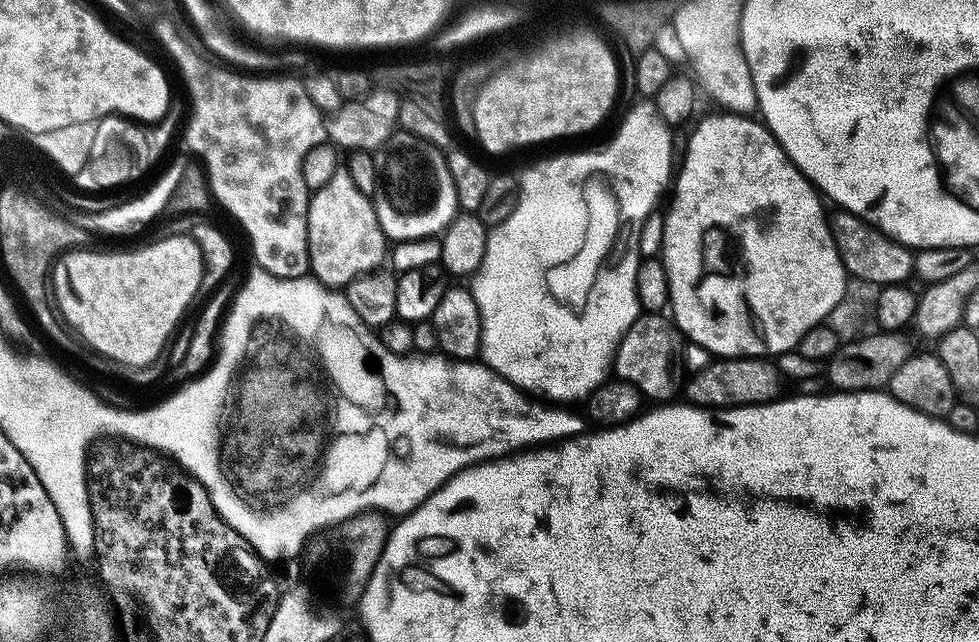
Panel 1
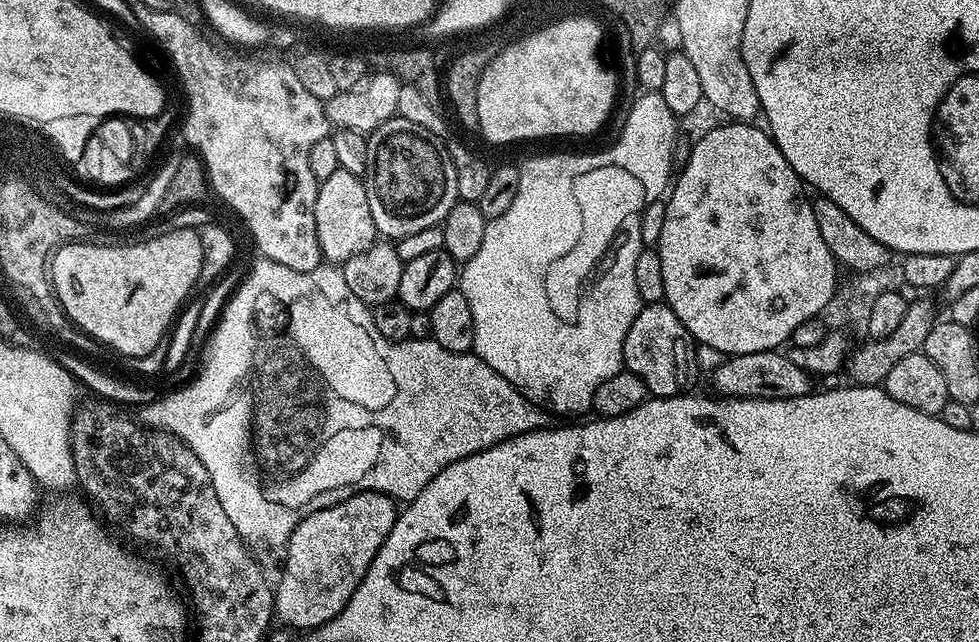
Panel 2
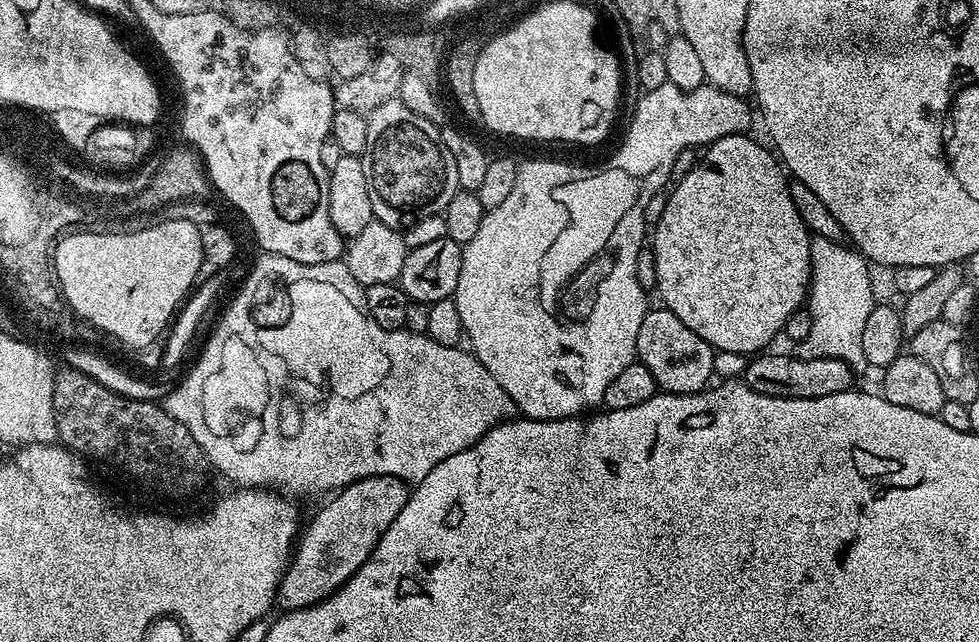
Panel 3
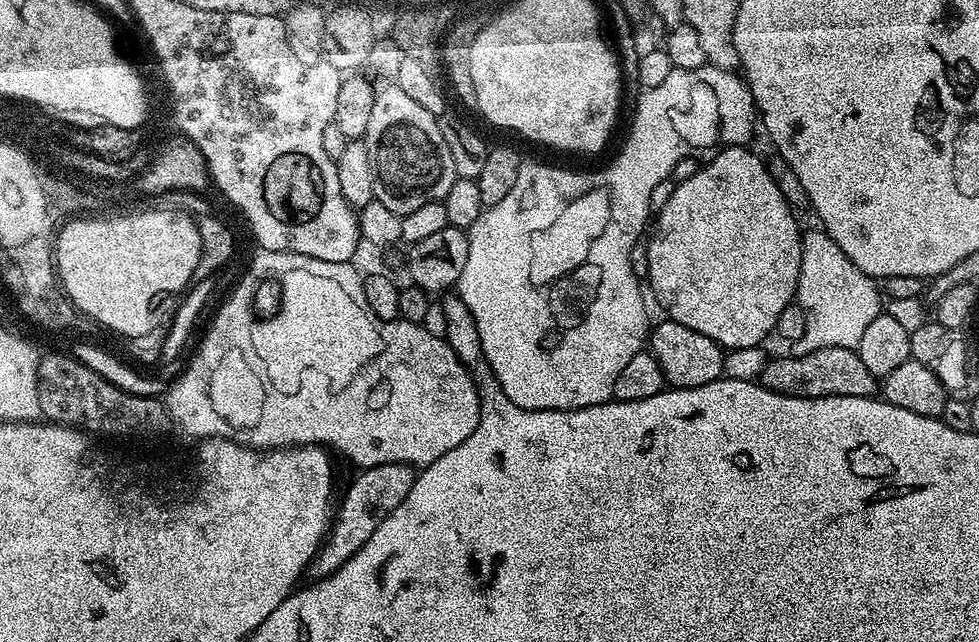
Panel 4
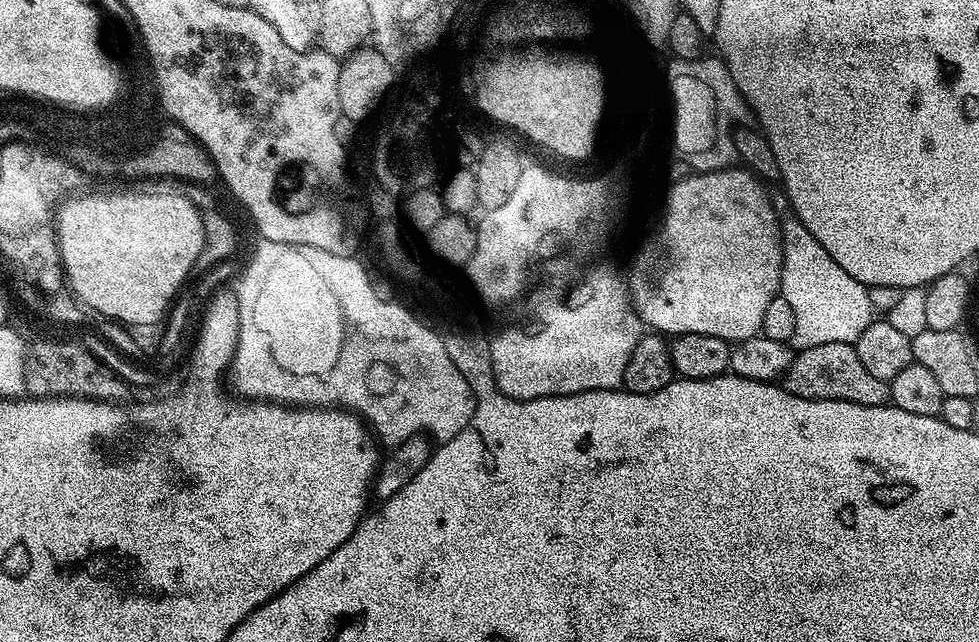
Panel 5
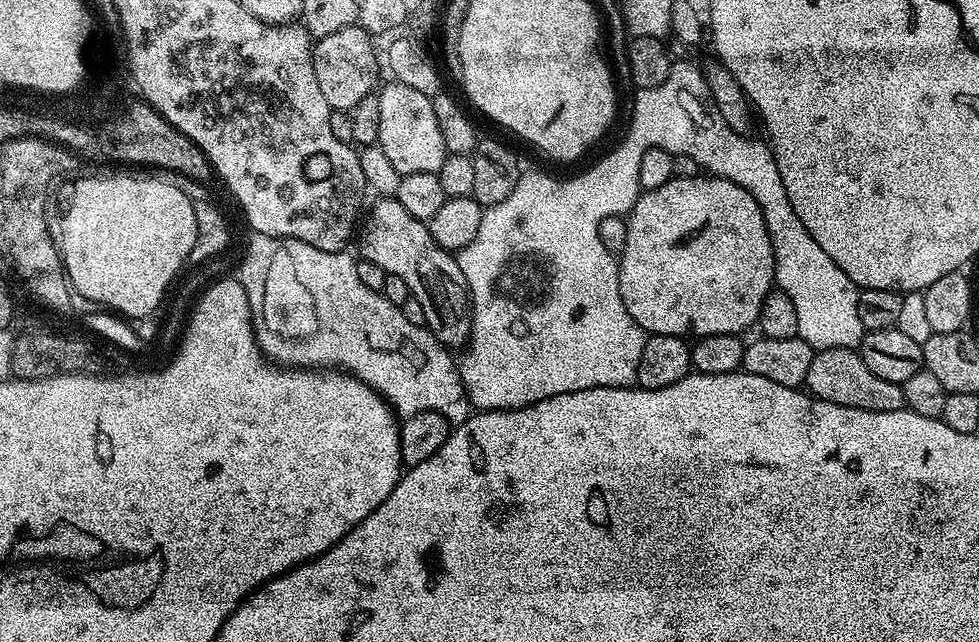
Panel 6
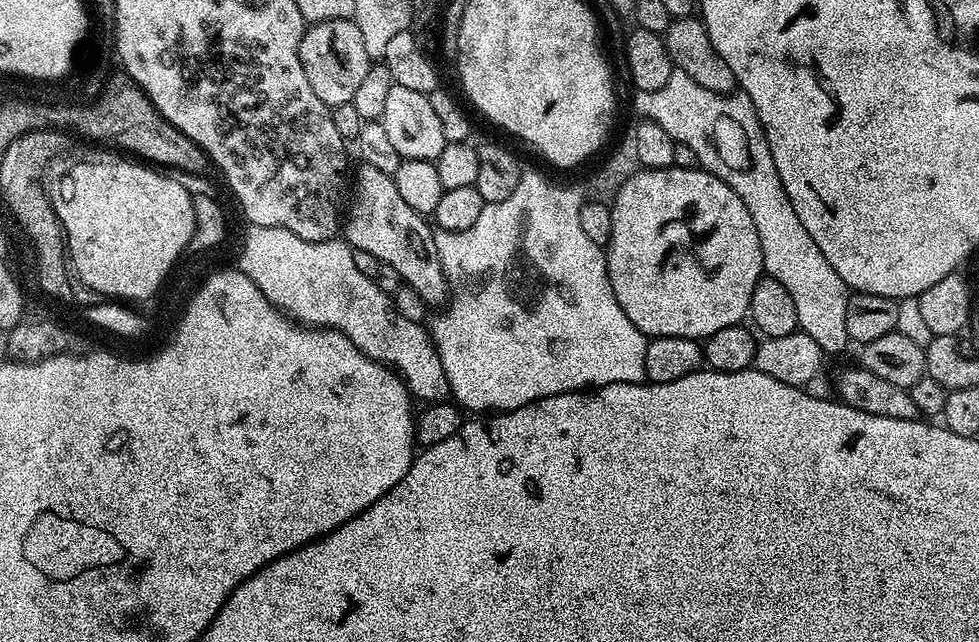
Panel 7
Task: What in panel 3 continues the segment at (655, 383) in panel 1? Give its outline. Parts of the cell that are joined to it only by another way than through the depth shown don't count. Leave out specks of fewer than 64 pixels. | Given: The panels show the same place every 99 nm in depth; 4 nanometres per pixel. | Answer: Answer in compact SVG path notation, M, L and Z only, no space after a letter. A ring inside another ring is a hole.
M663 306L649 307L642 318L642 327L638 330L636 360L644 364L652 374L657 389L664 394L691 396L694 392L705 391L713 379L716 352L682 318Z

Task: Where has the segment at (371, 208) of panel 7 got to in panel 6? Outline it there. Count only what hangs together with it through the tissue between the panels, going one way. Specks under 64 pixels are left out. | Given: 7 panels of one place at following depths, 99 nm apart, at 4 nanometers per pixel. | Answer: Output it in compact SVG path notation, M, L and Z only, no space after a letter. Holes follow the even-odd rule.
M380 198L376 201L377 204L369 212L367 209L358 232L359 255L382 266L384 273L398 274L398 278L406 282L409 297L414 304L416 300L424 315L423 323L436 341L449 350L463 349L472 336L472 299L455 255L438 246L427 223L414 218L414 214L410 214L402 202L395 198Z

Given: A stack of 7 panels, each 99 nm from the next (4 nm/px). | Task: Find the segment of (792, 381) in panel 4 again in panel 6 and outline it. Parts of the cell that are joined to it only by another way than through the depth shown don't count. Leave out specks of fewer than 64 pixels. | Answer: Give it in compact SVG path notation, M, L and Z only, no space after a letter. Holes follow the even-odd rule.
M855 348L815 351L803 387L809 396L838 406L850 406L854 410L893 412L904 407L903 387L894 382L886 382L886 378L878 378L878 374L873 374L866 362L862 362L860 353Z

